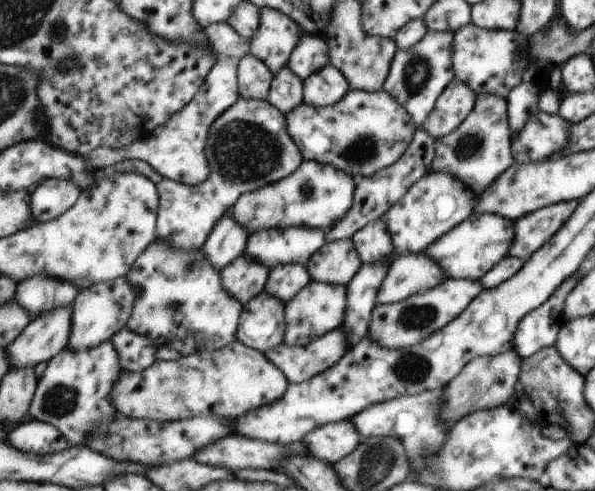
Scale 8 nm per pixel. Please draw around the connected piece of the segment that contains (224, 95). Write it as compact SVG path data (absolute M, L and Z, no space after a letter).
M226 22L207 25L203 31L206 43L215 53L216 61L205 83L200 87L200 91L184 109L174 114L164 125L157 127L150 137L138 139L132 145L122 147L122 149L98 147L92 155L88 155L98 169L114 168L114 163L120 163L126 159L141 159L156 172L184 185L197 186L198 183L204 183L209 178L209 163L205 155L208 135L216 119L239 98L237 65L240 58L249 53L249 40L238 35L234 28Z

